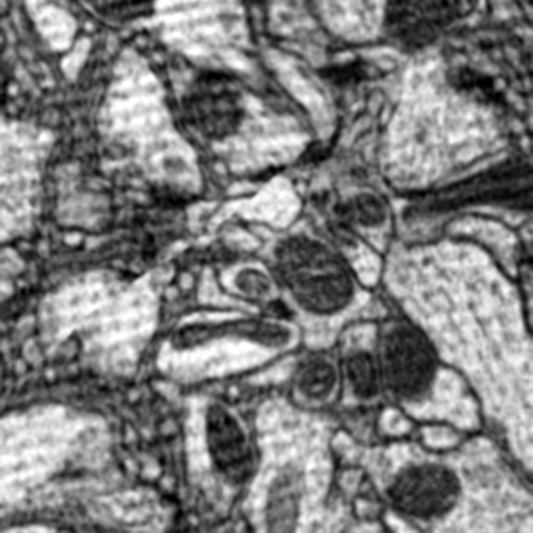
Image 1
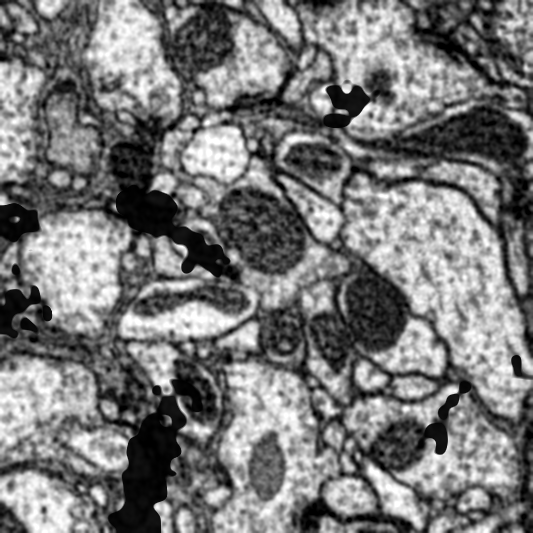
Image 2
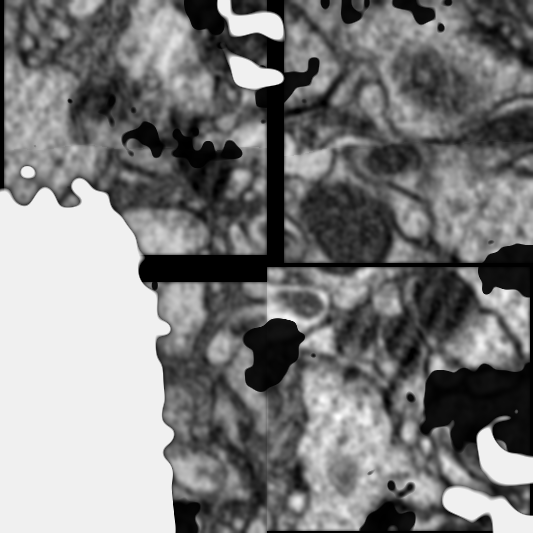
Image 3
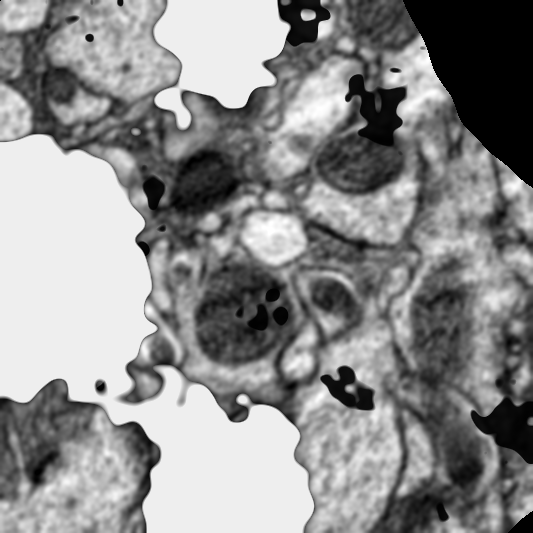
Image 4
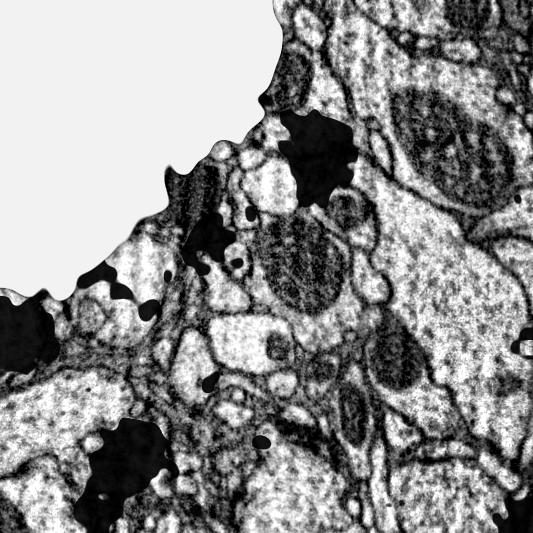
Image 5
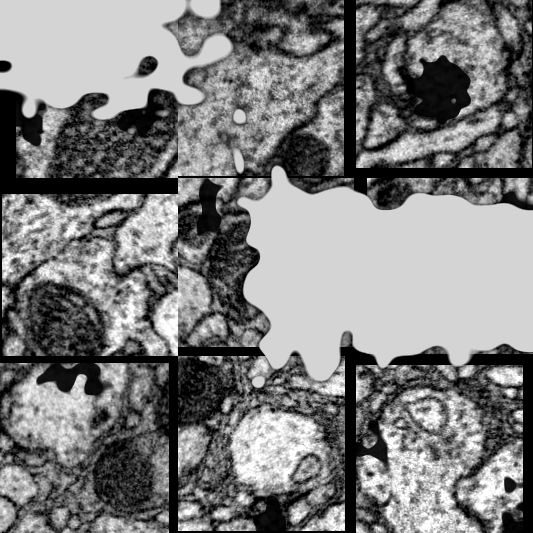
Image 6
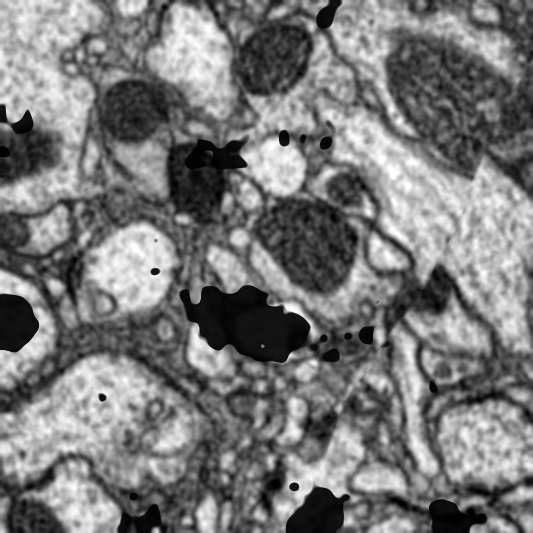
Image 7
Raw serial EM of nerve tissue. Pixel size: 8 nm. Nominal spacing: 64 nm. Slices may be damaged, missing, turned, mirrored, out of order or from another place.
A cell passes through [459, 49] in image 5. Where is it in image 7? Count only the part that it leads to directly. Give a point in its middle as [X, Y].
[486, 12]

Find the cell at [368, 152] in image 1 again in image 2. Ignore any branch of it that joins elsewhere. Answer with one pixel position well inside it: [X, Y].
[501, 140]

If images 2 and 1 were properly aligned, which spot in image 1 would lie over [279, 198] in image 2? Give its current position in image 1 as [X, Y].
[330, 244]

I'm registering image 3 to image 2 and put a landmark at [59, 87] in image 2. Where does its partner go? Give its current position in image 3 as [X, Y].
[94, 92]

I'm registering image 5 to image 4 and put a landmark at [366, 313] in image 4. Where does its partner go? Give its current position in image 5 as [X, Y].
[386, 205]

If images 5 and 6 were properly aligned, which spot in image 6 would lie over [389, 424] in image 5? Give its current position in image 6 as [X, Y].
[382, 141]

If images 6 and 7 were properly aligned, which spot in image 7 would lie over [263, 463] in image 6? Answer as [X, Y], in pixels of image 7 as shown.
[116, 257]

